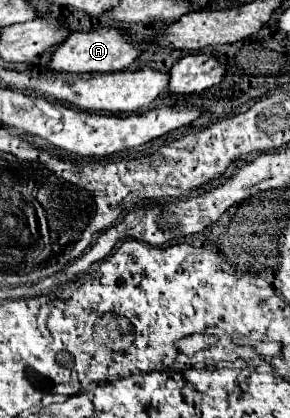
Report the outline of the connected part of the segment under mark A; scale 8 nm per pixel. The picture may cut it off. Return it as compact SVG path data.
M97 29L87 33L71 33L65 43L61 43L49 63L47 71L53 73L75 73L75 75L95 75L95 73L109 73L109 71L121 71L127 69L133 59L141 53L141 47L131 37L123 35L119 29Z

